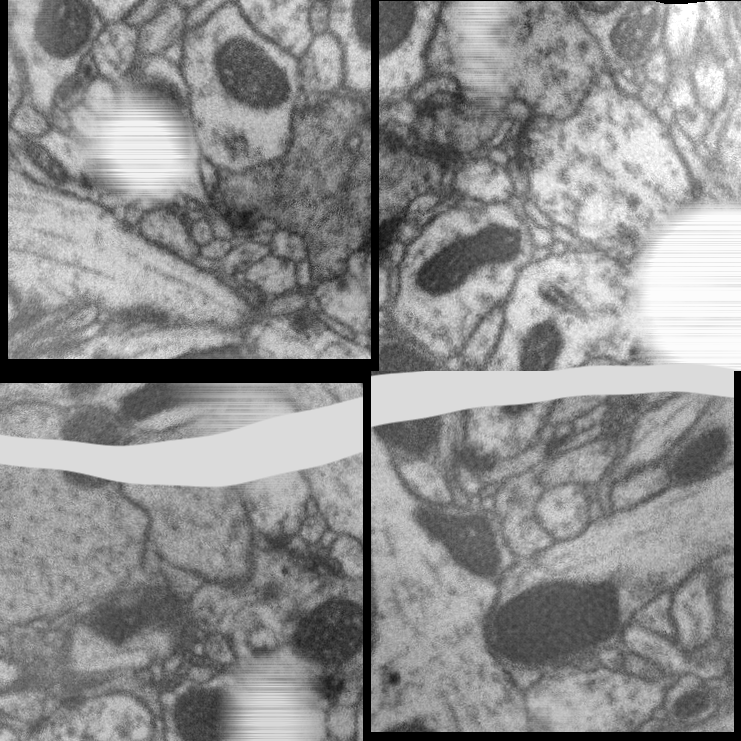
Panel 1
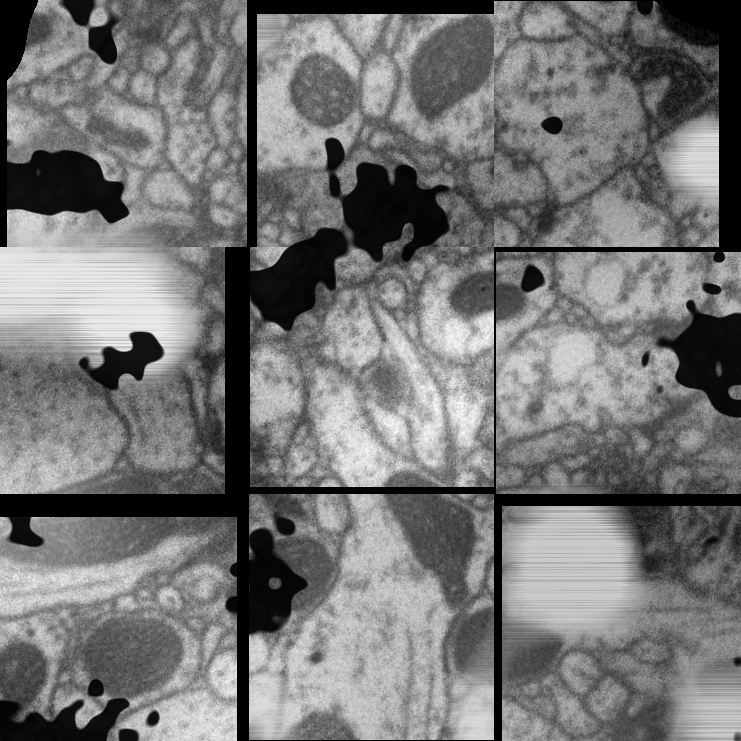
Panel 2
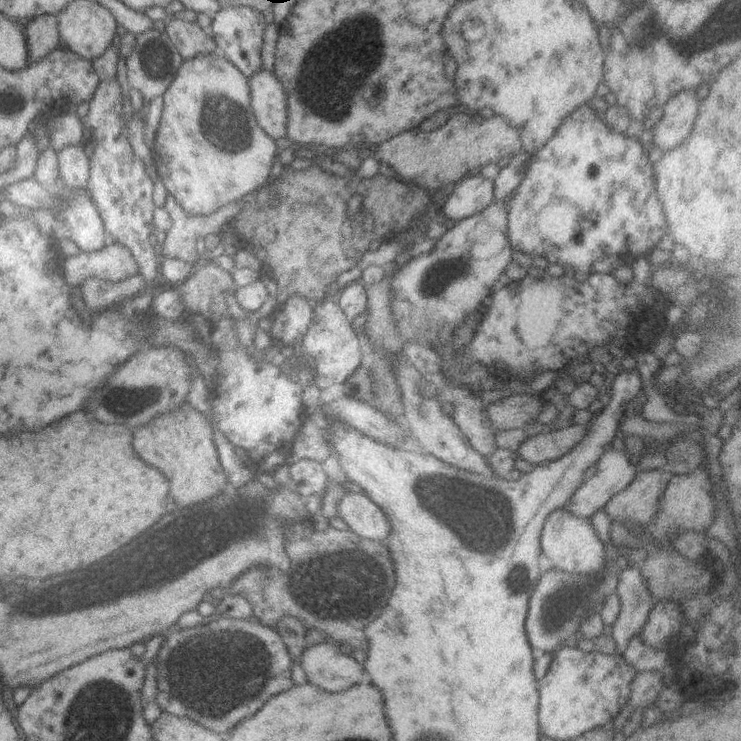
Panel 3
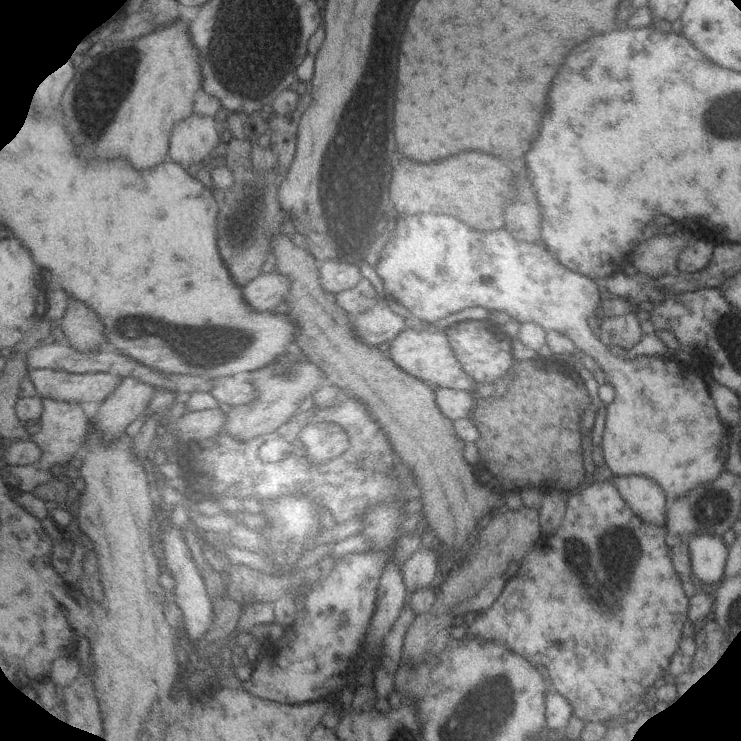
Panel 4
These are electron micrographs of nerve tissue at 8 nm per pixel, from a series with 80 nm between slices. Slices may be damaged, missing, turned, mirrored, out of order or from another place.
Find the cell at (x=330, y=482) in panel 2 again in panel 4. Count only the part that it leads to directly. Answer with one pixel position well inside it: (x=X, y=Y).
(x=265, y=292)

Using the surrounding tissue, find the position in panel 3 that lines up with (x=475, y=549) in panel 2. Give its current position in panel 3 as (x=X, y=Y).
(x=526, y=520)

